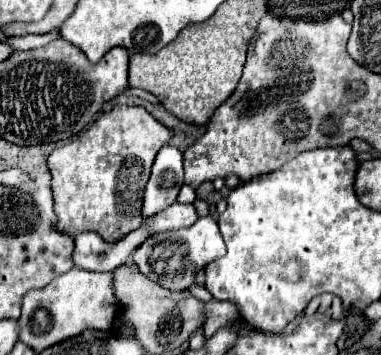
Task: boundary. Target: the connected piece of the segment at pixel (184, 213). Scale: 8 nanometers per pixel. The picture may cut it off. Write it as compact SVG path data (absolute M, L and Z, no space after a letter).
M174 202L170 208L154 214L154 216L142 218L140 228L148 228L150 236L154 236L158 232L170 232L170 230L192 226L196 220L198 220L198 214L192 204Z

